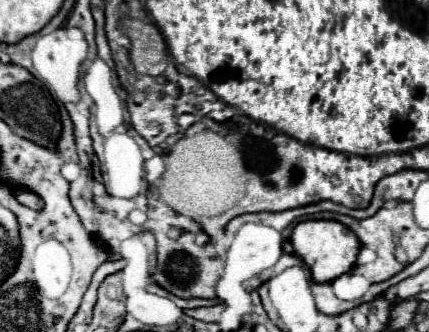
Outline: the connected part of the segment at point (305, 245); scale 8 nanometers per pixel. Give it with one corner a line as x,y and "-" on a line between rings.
305,220
299,222
291,234
295,254
311,268
311,276
317,282
331,282
337,276
349,272
355,266
361,242
357,236
335,220

